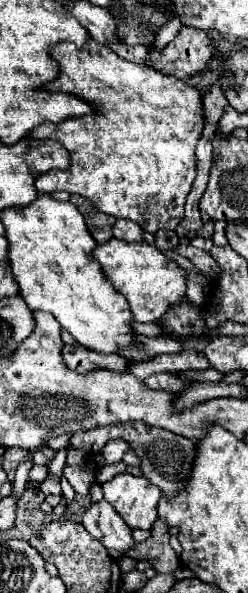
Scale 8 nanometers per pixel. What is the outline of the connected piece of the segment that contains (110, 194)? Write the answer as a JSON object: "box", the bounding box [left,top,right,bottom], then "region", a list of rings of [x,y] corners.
{"box":[24,40,204,232],"region":[[[88,40],[84,48],[76,48],[72,42],[64,42],[50,48],[50,56],[58,62],[60,74],[56,80],[44,86],[50,92],[68,92],[80,94],[84,102],[92,104],[94,114],[68,118],[58,124],[42,124],[24,138],[38,140],[56,140],[70,154],[70,168],[66,170],[48,170],[34,180],[34,188],[42,194],[52,194],[58,190],[80,194],[104,212],[116,218],[128,218],[138,222],[146,232],[158,232],[162,228],[174,230],[184,216],[184,202],[196,178],[196,144],[202,136],[204,116],[202,116],[202,98],[200,92],[192,86],[186,86],[184,80],[166,76],[154,68],[144,68],[132,64],[108,46]]]}

